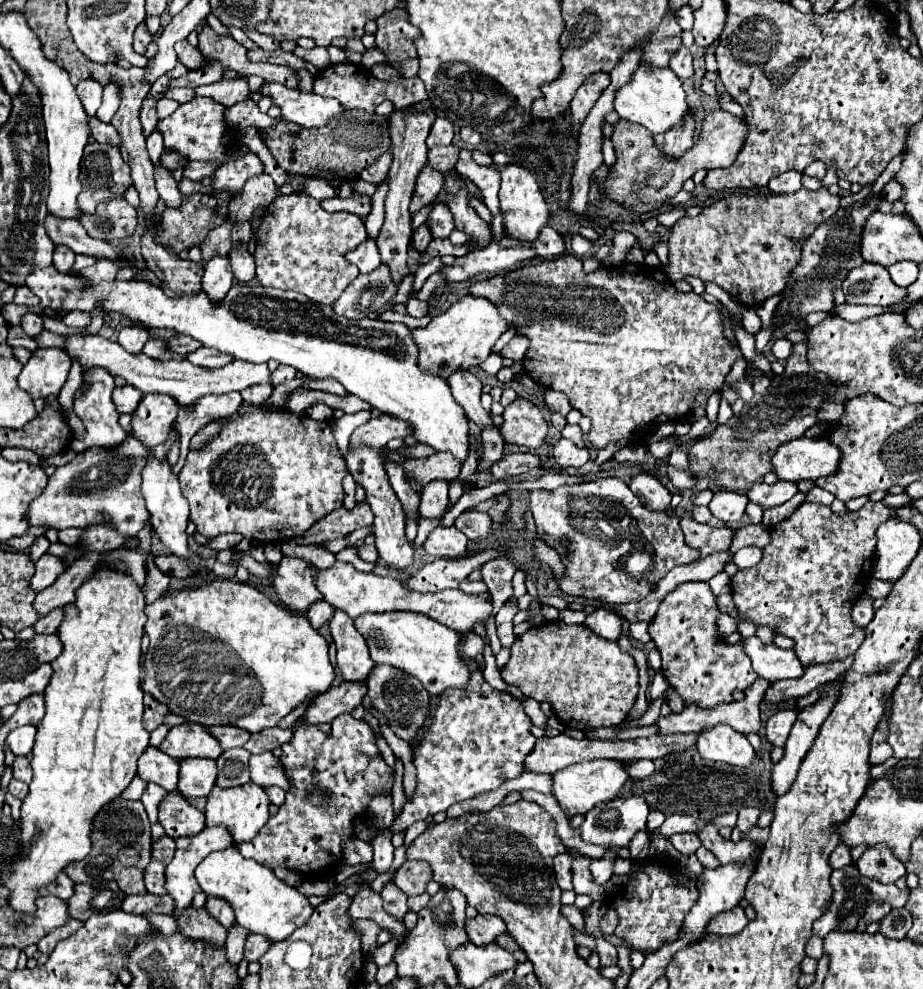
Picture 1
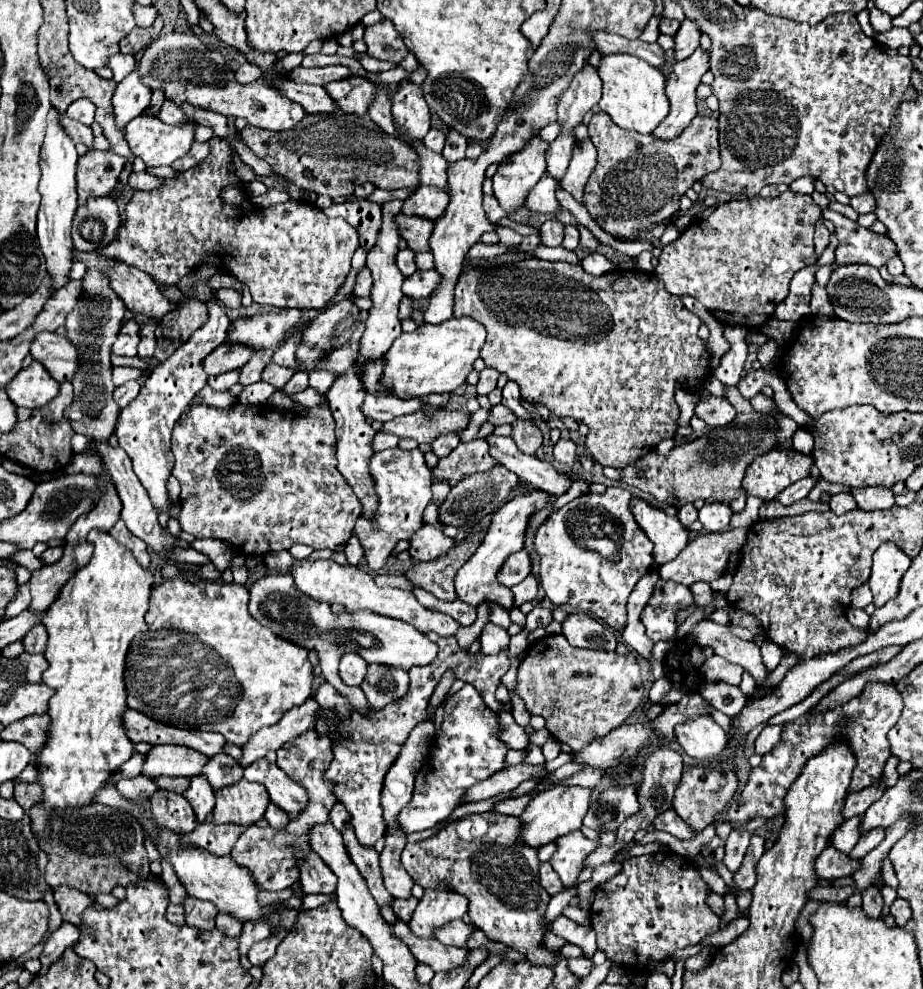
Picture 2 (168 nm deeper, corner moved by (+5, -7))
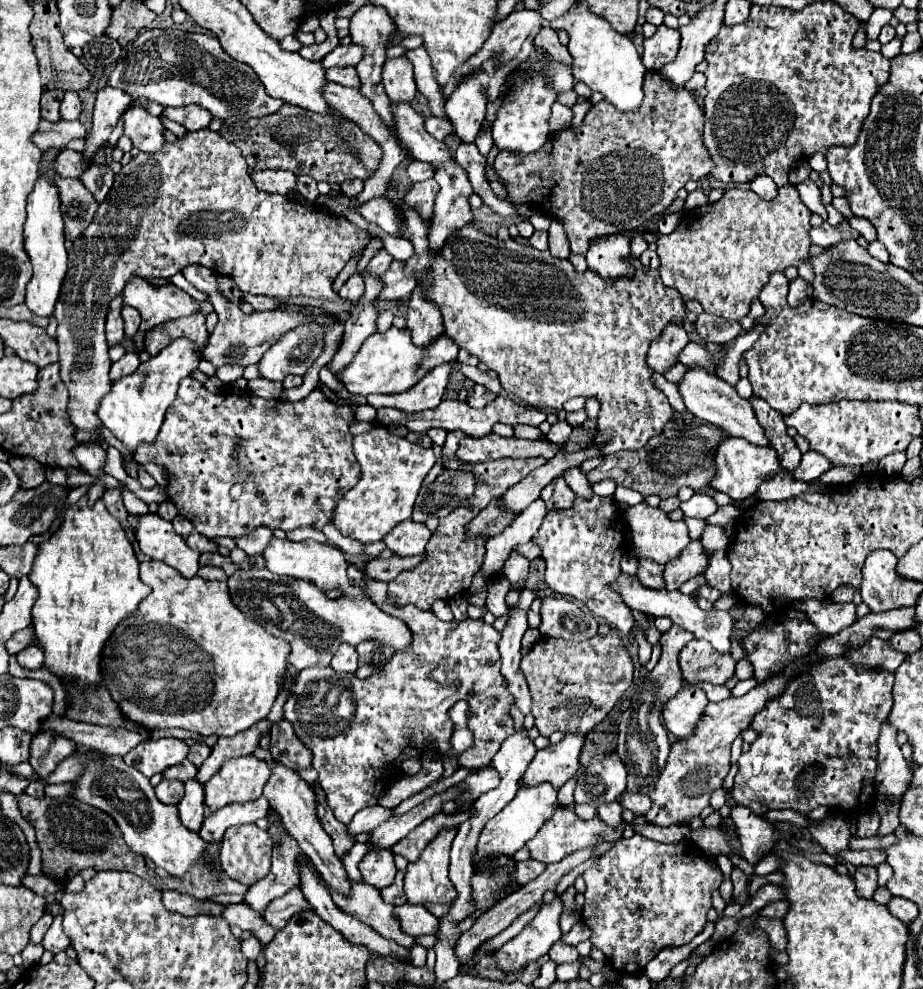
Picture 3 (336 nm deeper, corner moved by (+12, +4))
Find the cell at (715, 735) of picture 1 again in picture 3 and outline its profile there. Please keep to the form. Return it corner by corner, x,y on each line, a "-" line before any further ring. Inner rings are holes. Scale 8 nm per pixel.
684,686
674,698
664,704
664,726
676,738
686,738
694,732
708,704
706,692
700,686

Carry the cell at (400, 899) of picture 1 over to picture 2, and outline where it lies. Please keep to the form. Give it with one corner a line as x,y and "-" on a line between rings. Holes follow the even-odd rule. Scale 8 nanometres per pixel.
353,829
343,831
343,841
345,841
345,847
349,851
351,861
357,865
357,869
365,877
369,893
373,895
377,905
379,907
391,907
395,899
383,887
383,875
381,875
381,869
379,869
379,853
375,849
367,849
367,847
359,845

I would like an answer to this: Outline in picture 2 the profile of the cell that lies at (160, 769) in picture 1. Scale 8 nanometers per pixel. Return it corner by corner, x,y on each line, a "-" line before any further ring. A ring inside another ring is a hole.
155,777
153,781
159,789
175,793
183,793
189,787
189,777

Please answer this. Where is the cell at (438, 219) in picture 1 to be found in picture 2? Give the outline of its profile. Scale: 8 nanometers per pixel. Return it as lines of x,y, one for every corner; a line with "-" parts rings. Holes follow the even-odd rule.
403,213
397,215
397,223
399,223
399,233
401,237
407,239
409,247
417,253
427,253
429,247
429,239
431,239
431,229
435,225
435,221
425,219
425,217
407,217

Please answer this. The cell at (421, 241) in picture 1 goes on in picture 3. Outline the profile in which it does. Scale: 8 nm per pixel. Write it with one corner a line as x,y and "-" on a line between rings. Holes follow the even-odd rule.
382,248
382,250
378,250
378,254
368,262
366,272
368,272
368,274
376,274
376,276
380,276
384,270
388,270
390,262
392,262
392,256

